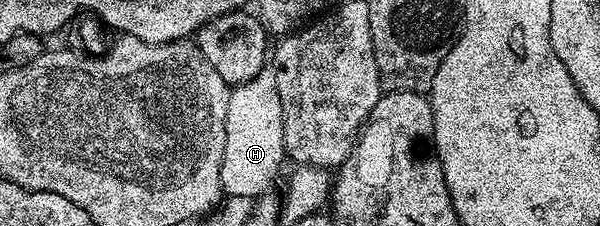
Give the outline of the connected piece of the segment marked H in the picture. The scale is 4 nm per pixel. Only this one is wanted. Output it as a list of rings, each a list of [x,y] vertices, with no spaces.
[[[266,68],[251,81],[243,83],[242,86],[232,87],[225,121],[221,182],[231,182],[233,186],[233,182],[245,180],[247,190],[258,190],[264,194],[272,187],[269,185],[276,180],[277,173],[281,170],[281,161],[284,163],[286,158],[283,108],[275,84],[275,73],[272,69]]]

